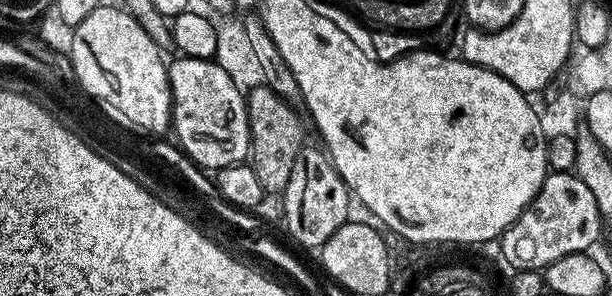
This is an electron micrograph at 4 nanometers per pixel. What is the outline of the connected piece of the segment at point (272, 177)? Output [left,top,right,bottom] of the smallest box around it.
[246,86,304,194]

